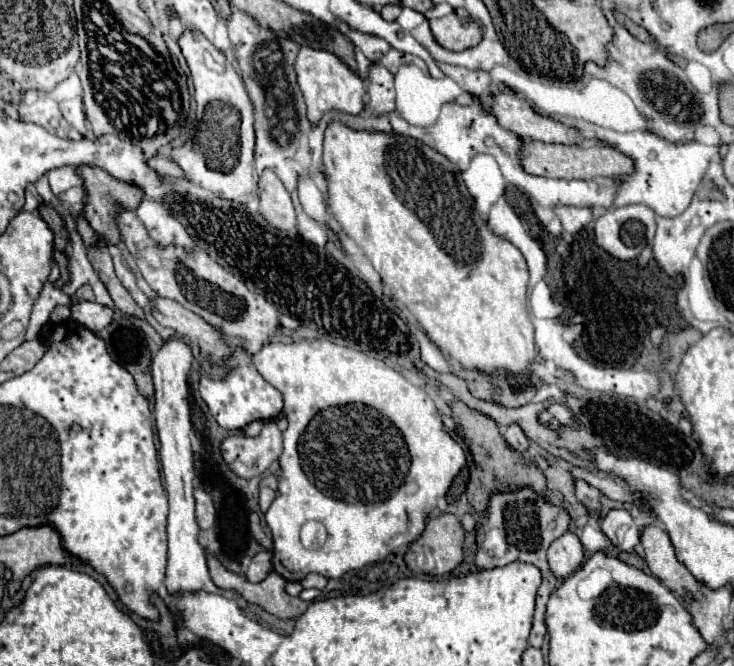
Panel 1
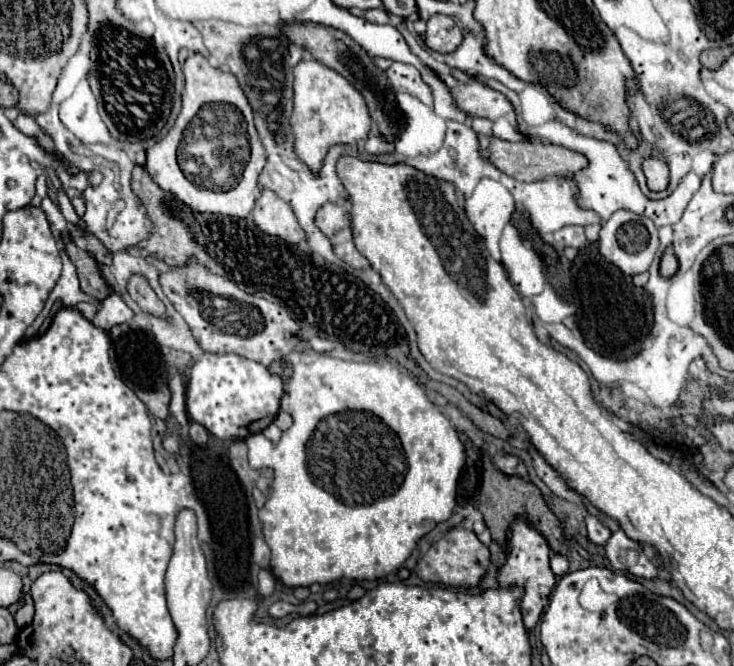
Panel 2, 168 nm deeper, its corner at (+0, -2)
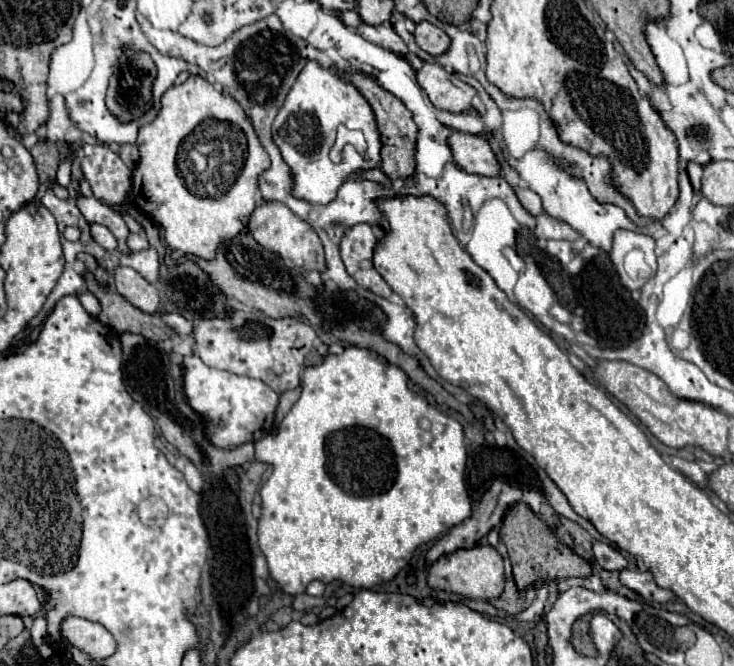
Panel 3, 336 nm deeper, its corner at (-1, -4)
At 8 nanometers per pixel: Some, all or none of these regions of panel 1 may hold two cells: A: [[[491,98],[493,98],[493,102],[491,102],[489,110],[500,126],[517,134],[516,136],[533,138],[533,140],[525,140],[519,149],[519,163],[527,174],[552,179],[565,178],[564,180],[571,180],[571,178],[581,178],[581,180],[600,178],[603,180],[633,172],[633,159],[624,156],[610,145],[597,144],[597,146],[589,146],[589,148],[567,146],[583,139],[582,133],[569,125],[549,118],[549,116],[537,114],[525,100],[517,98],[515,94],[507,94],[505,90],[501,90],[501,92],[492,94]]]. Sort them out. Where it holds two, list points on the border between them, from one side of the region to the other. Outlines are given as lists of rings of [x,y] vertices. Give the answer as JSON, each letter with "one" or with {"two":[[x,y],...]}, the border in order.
{"A":{"two":[[533,140],[551,142],[568,144]]}}

